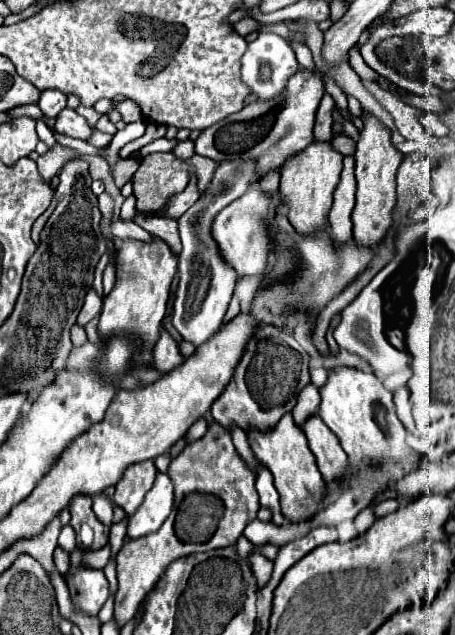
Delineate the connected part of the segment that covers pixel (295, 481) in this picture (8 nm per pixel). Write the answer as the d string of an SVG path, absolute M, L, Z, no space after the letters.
M293 413L283 415L281 421L269 431L247 429L247 439L255 457L273 473L275 487L281 495L281 511L285 519L309 519L319 509L319 503L323 499L323 477L315 465L315 455L309 449L303 429L293 419Z

